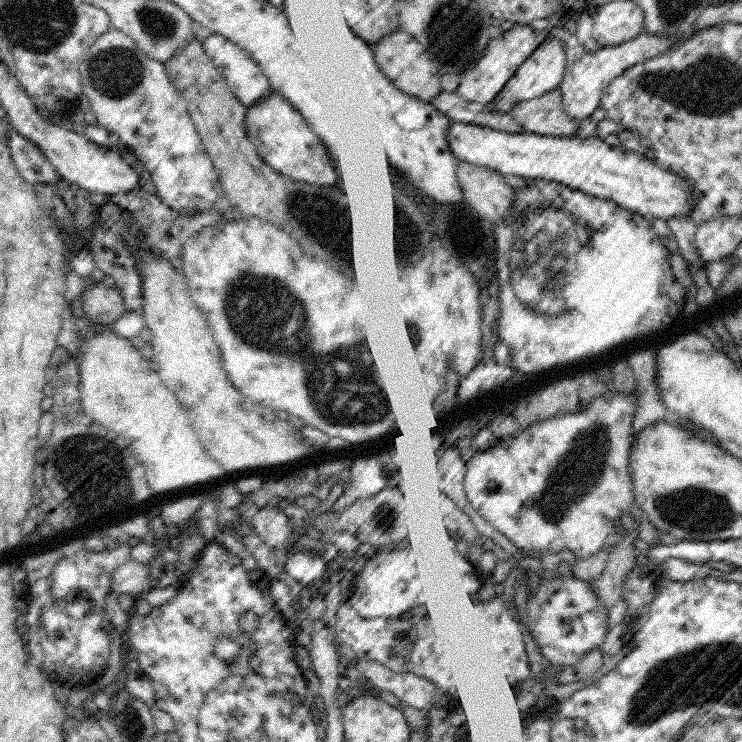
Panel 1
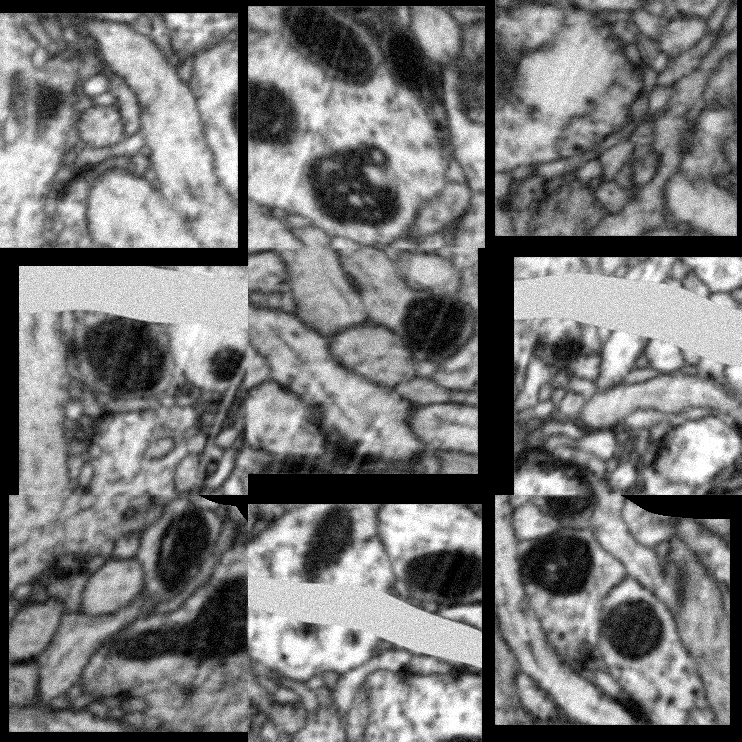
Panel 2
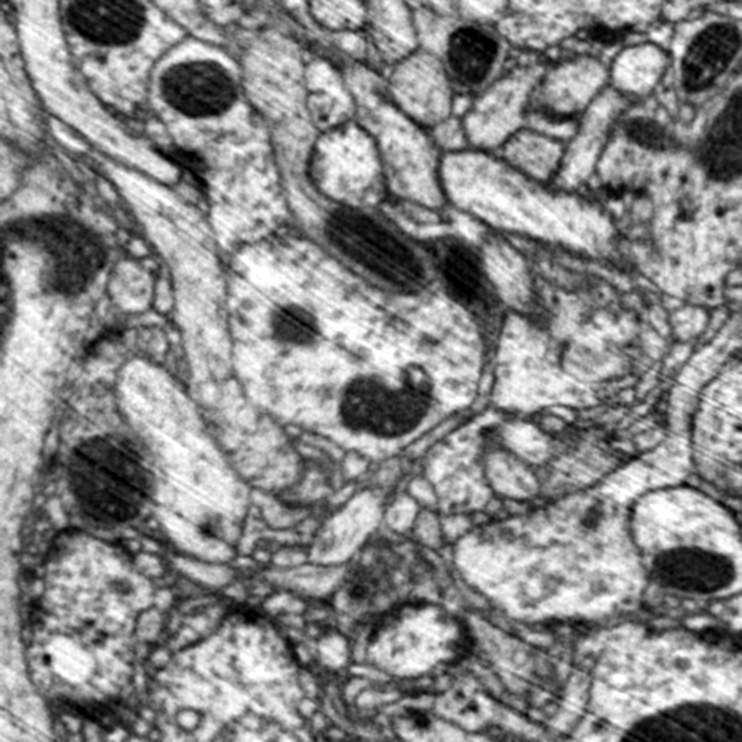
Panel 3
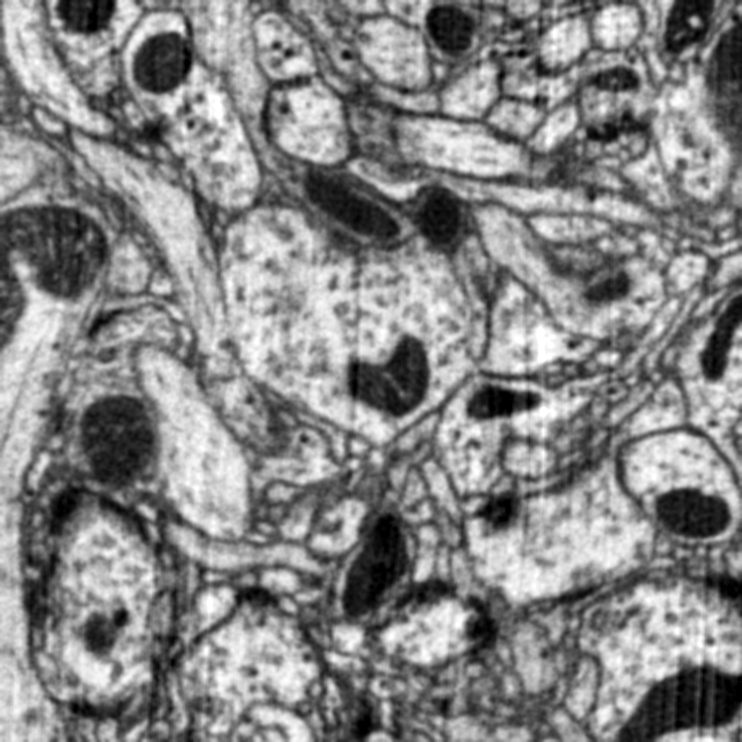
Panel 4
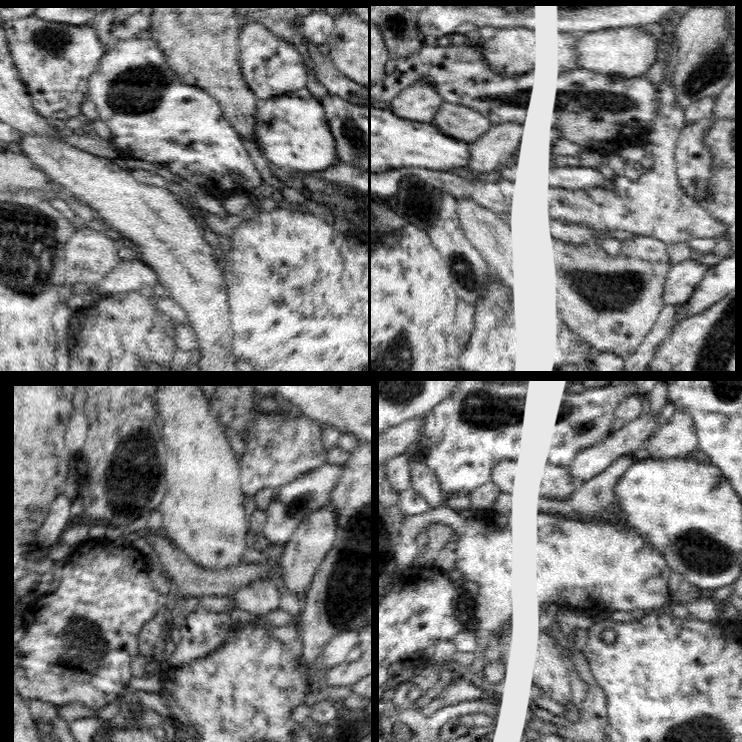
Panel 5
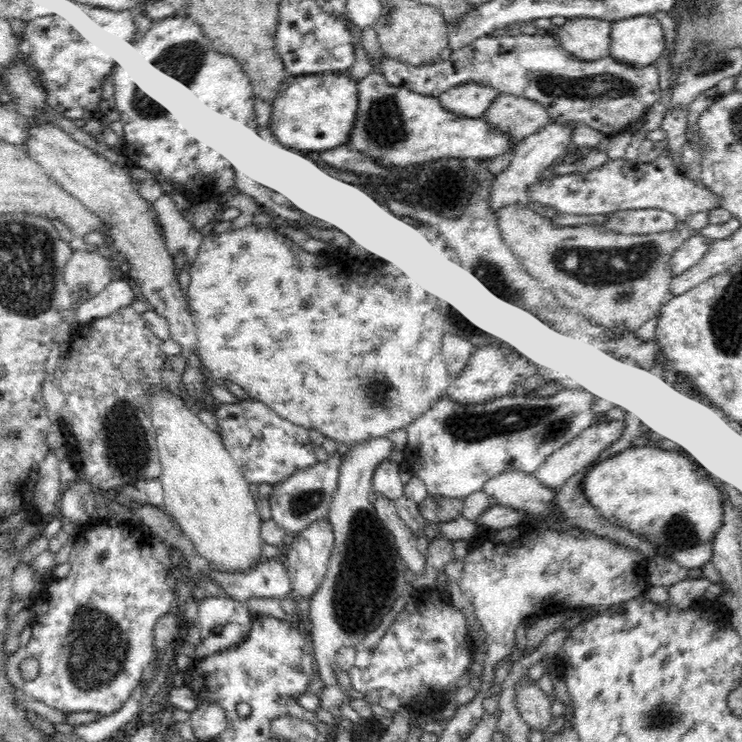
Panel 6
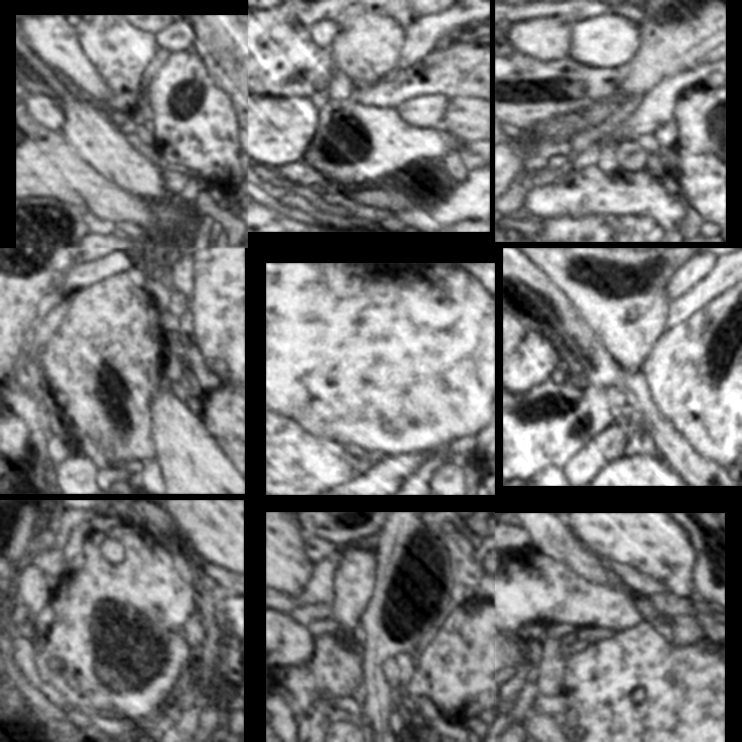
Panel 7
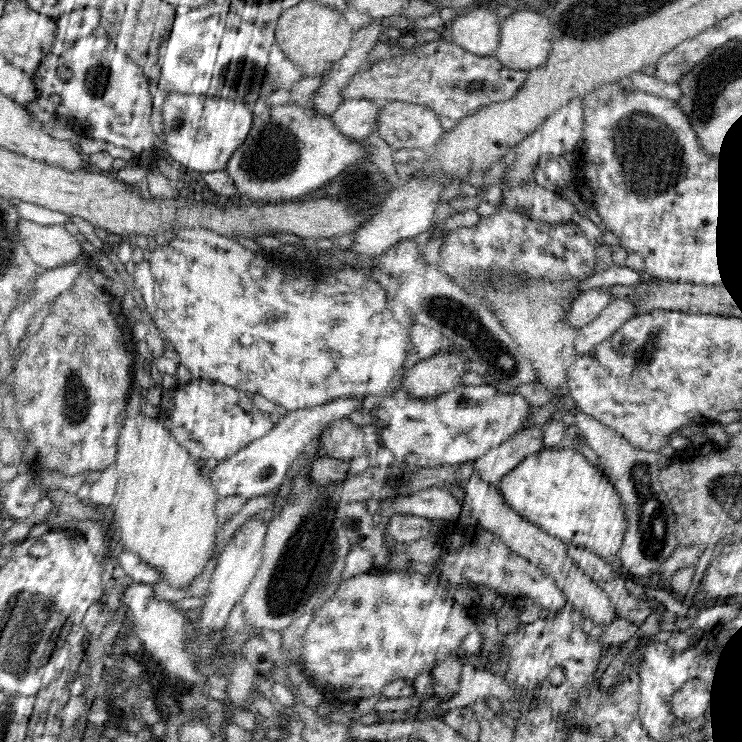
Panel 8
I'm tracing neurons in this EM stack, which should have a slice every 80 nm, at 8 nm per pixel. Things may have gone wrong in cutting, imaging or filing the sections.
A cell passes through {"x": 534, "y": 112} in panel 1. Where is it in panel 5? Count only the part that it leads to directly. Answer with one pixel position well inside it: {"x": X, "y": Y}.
{"x": 463, "y": 124}

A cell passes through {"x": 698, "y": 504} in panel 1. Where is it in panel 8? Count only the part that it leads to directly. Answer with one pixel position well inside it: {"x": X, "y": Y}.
{"x": 557, "y": 489}

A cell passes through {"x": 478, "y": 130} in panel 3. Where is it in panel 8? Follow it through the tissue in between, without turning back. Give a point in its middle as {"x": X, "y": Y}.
{"x": 355, "y": 119}

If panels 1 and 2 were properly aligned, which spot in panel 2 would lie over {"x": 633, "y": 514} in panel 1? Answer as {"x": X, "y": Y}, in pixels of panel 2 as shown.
{"x": 390, "y": 580}

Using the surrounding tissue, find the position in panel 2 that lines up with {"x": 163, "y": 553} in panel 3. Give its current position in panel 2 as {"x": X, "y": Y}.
{"x": 190, "y": 403}

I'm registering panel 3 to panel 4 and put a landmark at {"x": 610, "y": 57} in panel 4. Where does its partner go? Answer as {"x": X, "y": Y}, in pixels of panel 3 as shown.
{"x": 624, "y": 102}

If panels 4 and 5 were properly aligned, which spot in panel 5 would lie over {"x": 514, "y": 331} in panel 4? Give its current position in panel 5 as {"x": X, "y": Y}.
{"x": 494, "y": 319}

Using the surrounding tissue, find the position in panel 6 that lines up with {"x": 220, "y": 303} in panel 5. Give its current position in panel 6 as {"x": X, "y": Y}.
{"x": 184, "y": 310}

